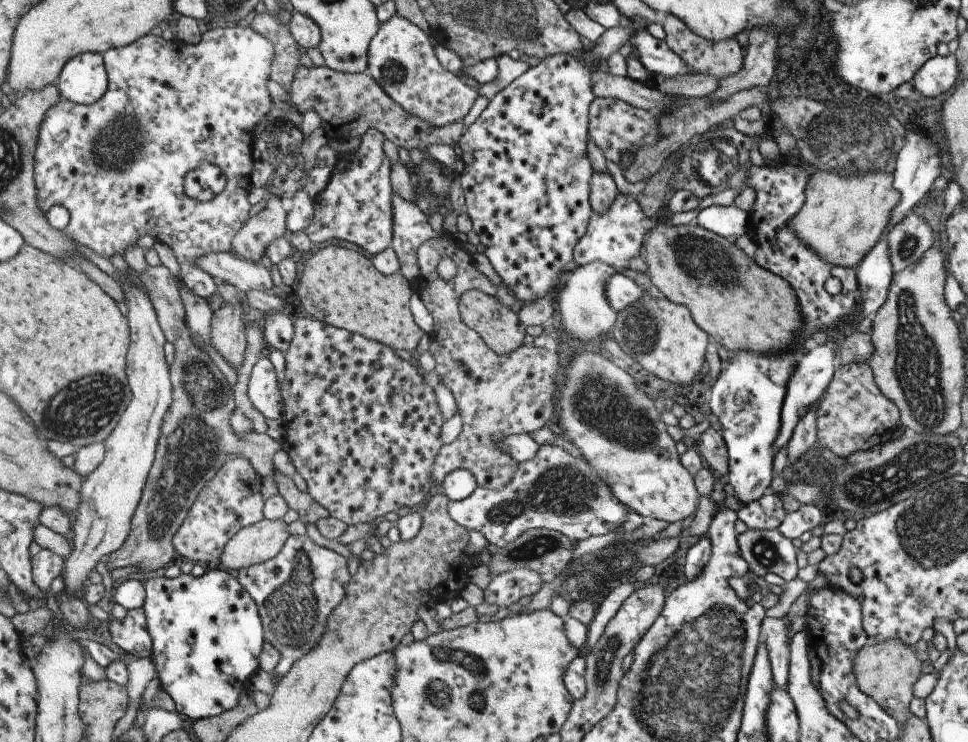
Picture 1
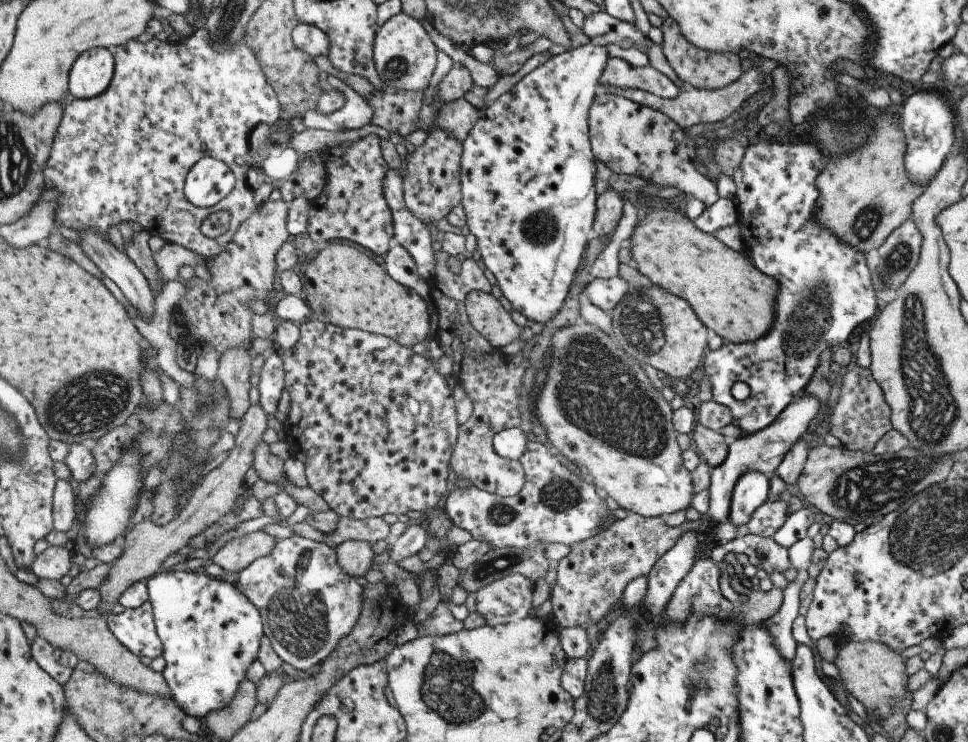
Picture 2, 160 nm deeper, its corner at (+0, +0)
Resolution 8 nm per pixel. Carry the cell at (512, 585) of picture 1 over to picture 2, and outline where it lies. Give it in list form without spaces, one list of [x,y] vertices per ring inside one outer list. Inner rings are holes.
[[[517,573],[494,580],[491,584],[474,592],[475,612],[479,613],[484,618],[484,624],[490,627],[504,625],[505,623],[516,623],[531,616],[532,583],[528,578]]]

